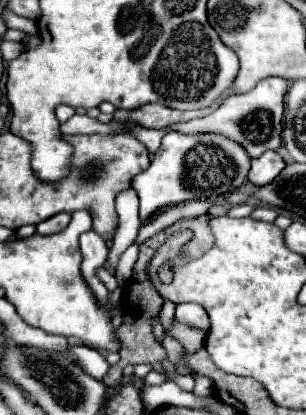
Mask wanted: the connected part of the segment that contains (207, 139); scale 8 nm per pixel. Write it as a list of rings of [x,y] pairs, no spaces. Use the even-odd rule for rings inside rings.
[[[167,132],[151,166],[131,180],[139,196],[139,216],[149,220],[165,206],[181,204],[193,198],[209,198],[237,190],[249,172],[251,158],[241,144],[219,134],[179,134]],[[191,176],[191,178],[189,178]]]

